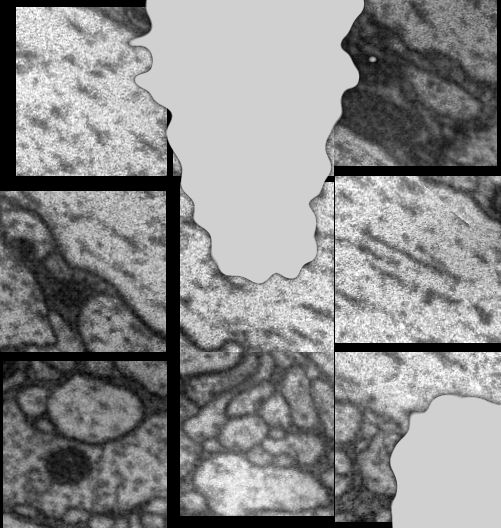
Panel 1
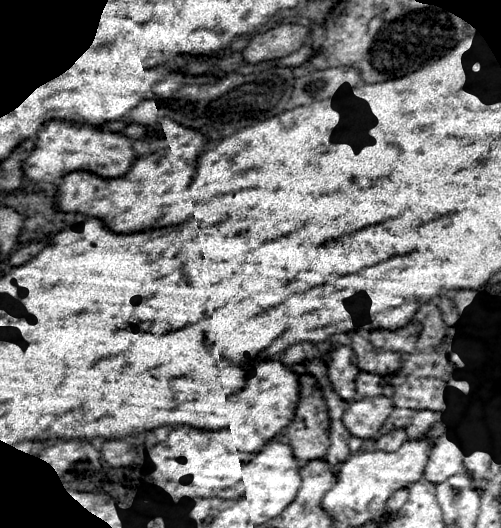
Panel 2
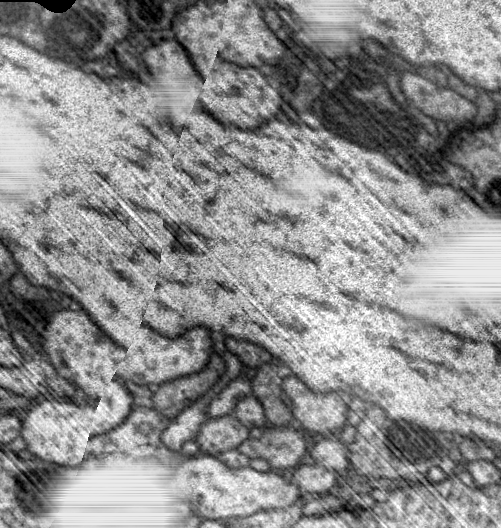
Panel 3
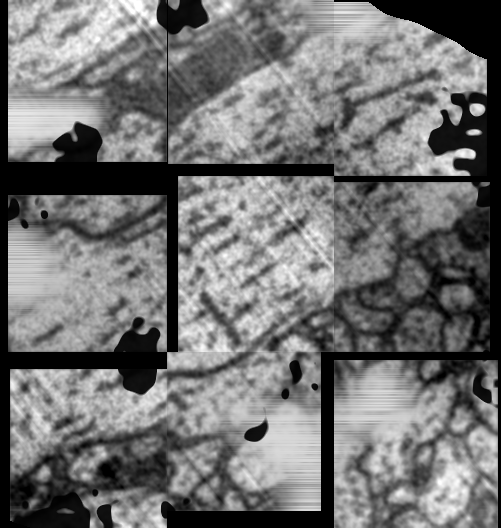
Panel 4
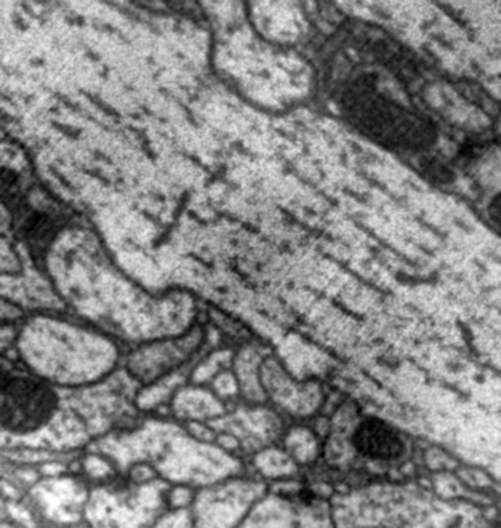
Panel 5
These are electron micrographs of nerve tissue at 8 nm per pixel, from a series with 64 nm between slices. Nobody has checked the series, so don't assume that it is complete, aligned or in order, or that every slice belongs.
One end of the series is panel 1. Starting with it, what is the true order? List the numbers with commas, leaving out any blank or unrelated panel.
1, 3, 5, 4, 2

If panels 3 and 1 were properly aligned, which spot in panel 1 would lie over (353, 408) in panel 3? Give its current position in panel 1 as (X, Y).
(367, 422)

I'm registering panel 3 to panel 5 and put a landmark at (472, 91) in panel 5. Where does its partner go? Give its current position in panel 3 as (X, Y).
(446, 82)

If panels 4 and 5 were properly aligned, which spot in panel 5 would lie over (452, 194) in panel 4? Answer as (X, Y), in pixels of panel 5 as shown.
(396, 401)

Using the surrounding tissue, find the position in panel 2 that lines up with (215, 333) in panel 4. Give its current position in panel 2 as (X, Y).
(206, 373)

